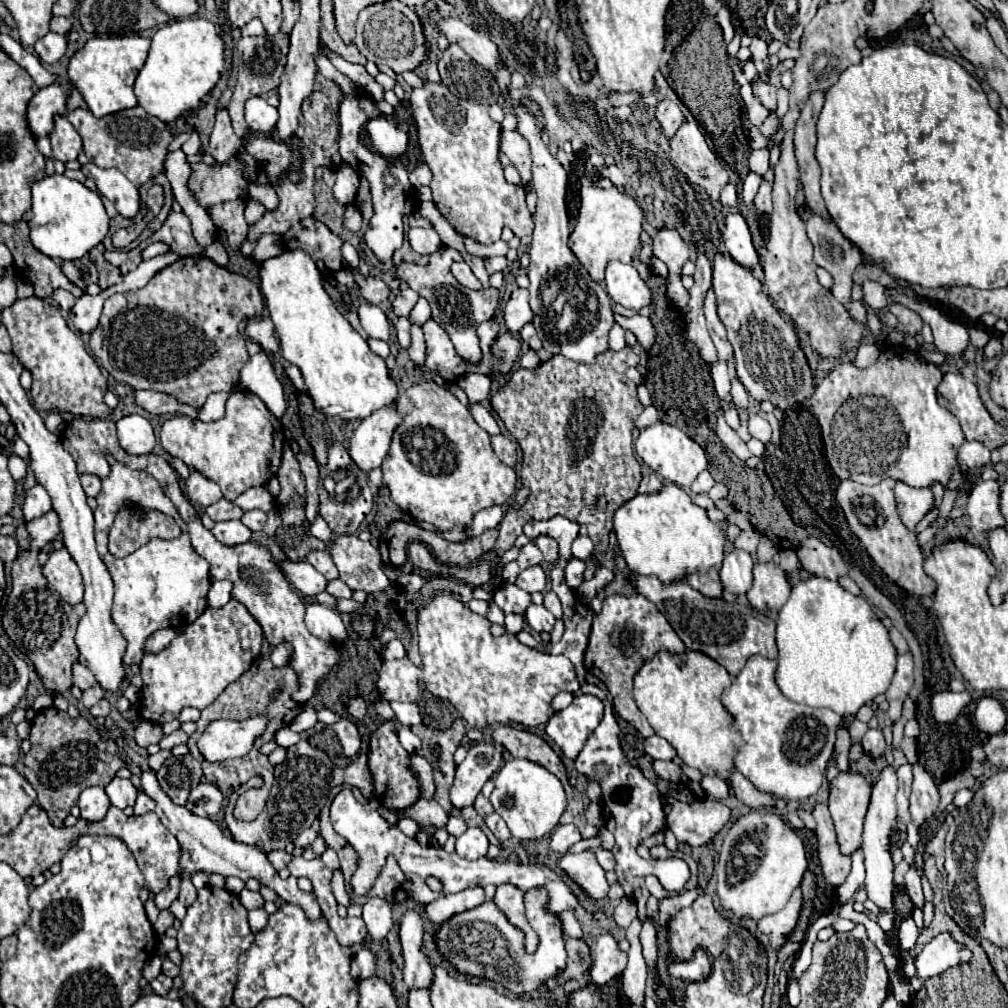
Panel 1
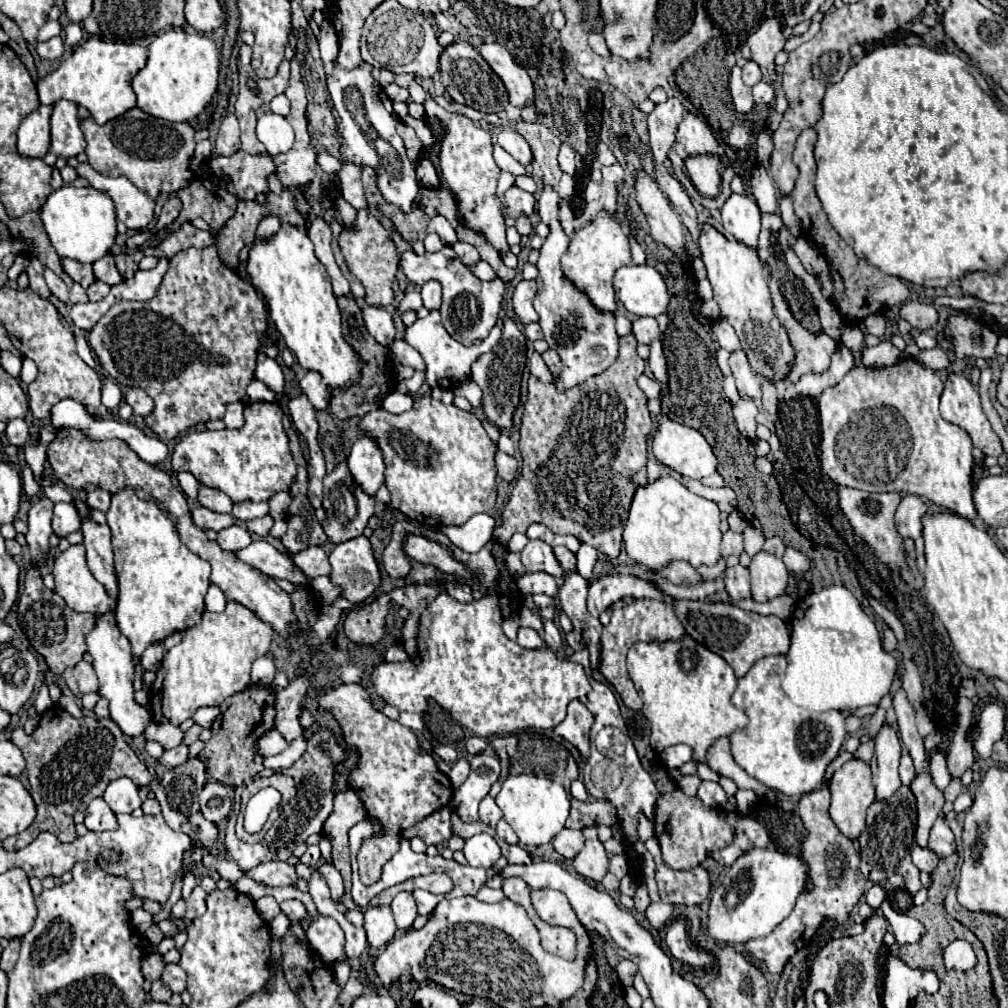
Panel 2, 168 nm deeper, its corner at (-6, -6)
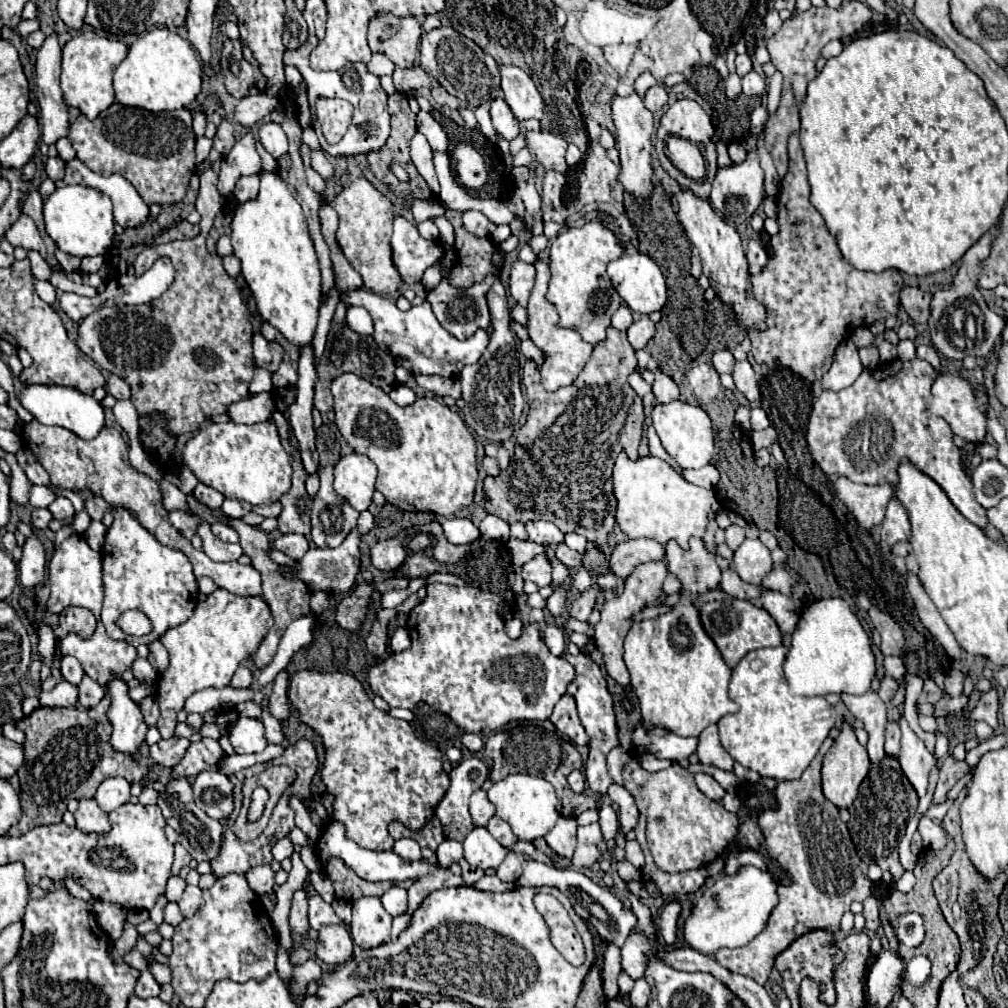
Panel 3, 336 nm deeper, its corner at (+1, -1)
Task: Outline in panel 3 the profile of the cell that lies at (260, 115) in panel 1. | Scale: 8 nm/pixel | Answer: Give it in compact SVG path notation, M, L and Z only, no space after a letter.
M274 121L260 123L258 125L258 141L276 159L282 157L288 151L288 137L282 131L282 125L280 123L274 123Z

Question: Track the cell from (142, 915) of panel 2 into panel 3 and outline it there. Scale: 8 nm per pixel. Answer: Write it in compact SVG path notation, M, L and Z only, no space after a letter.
M126 923L126 925L124 925L124 935L122 935L118 941L112 941L112 951L110 951L110 955L112 955L112 959L114 959L116 963L120 963L122 957L136 945L136 937L138 937L136 925Z

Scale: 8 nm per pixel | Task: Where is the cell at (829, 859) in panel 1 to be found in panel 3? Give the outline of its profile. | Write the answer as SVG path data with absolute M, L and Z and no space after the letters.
M830 737L824 741L822 749L800 779L778 783L778 809L766 811L758 819L766 837L768 853L780 861L794 883L778 887L780 903L772 911L766 929L760 935L756 935L744 947L716 951L716 961L722 967L746 975L760 985L766 983L776 957L784 949L788 949L800 935L814 929L828 929L832 933L840 931L840 919L850 909L850 903L870 897L872 883L866 877L866 865L856 855L848 827L840 819L838 809L830 801L826 801L820 787L822 759L833 743L834 740Z

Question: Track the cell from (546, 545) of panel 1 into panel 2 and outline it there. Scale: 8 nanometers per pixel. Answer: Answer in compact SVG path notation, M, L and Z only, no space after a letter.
M557 546L555 548L555 556L559 560L559 564L563 566L565 572L575 572L577 570L577 558L573 552L569 552L565 546Z

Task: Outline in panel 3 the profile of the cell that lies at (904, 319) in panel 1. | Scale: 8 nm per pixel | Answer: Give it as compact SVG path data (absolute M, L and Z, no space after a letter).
M904 287L900 291L900 305L910 315L914 323L928 323L930 317L930 293L920 291L918 287Z

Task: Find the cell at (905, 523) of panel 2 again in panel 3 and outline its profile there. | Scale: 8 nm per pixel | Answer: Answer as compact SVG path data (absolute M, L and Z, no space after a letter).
M896 497L888 503L886 517L882 523L882 539L888 541L888 545L910 539L910 517Z

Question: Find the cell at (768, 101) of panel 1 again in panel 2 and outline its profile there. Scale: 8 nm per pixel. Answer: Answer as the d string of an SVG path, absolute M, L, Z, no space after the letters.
M757 82L753 86L753 100L755 104L773 104L773 88L767 82Z

